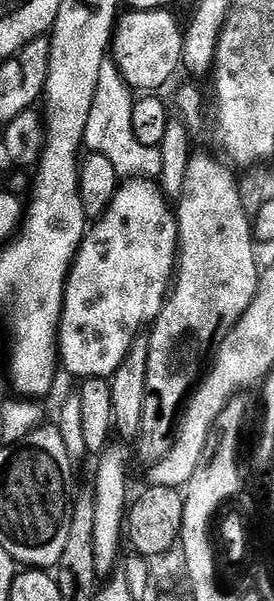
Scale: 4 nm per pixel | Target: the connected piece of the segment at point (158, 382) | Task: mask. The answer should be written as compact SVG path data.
M194 154L187 165L183 193L175 207L179 240L175 278L169 298L147 335L147 385L163 397L161 401L174 424L202 374L201 358L208 351L210 354L219 335L217 330L224 323L236 323L252 304L258 287L258 248L251 219L243 211L239 179L220 158L217 159Z

